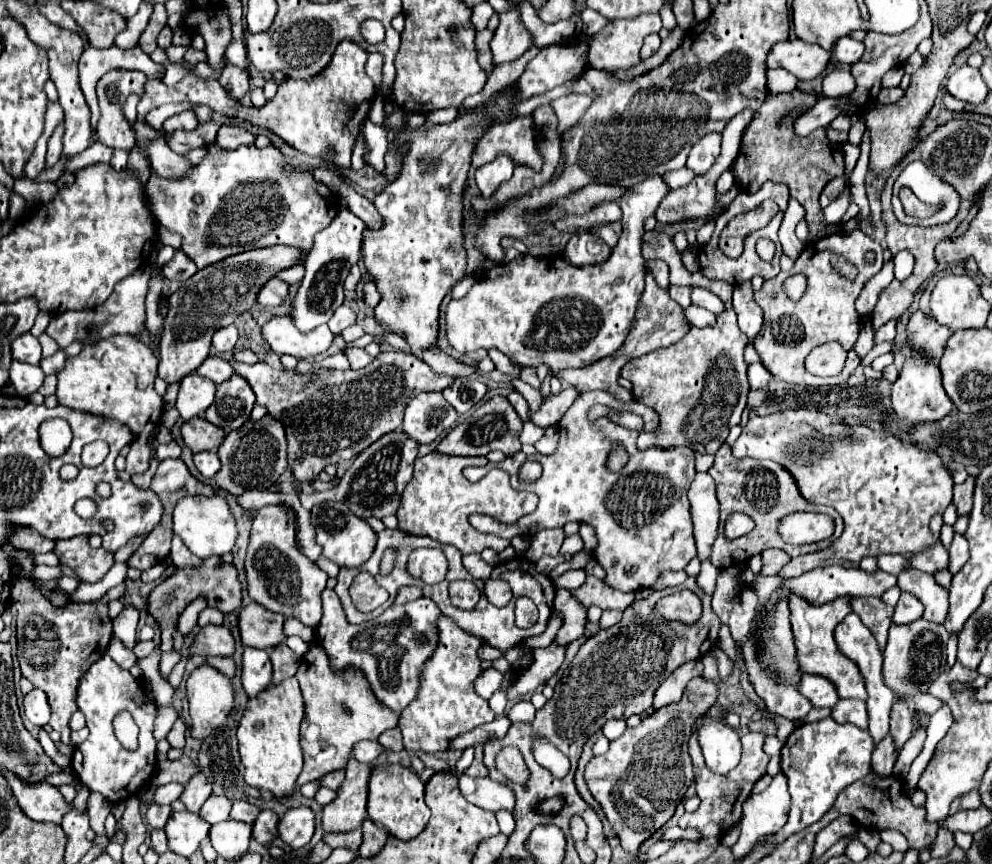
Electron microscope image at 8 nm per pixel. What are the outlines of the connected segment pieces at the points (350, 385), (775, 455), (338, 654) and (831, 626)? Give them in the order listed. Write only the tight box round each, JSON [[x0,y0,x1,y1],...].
[[231,352,455,484],[733,410,953,578],[317,590,441,714],[789,594,867,700]]

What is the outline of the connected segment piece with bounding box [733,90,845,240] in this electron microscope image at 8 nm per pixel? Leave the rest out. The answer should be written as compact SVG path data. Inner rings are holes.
M789 92L789 94L769 94L763 102L763 106L755 112L755 118L751 120L751 126L743 130L743 146L739 148L739 154L733 164L733 176L737 186L743 192L757 192L767 180L787 184L791 198L799 200L805 208L805 220L809 226L811 238L823 238L829 224L823 222L823 210L819 206L819 194L823 186L833 180L835 176L843 176L845 164L843 164L843 150L839 144L831 144L831 140L825 134L825 128L815 130L813 134L799 138L793 130L795 118L791 118L793 110L799 110L799 116L809 112L817 104L815 94L805 92Z

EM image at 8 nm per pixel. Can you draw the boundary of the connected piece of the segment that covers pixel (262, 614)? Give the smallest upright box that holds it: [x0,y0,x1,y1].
[239,602,287,650]

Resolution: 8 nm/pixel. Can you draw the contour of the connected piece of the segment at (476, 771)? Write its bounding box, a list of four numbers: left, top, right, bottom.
[465,744,487,776]

